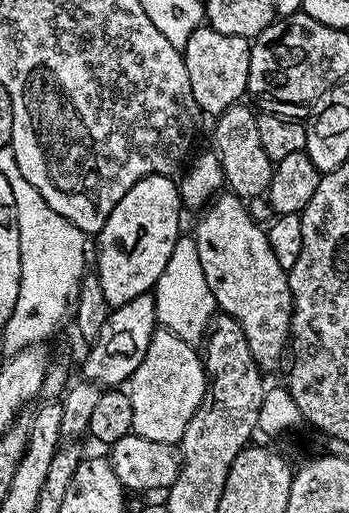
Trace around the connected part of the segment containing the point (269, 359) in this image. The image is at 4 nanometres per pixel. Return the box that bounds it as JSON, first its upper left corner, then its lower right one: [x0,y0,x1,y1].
[191,193,293,372]

